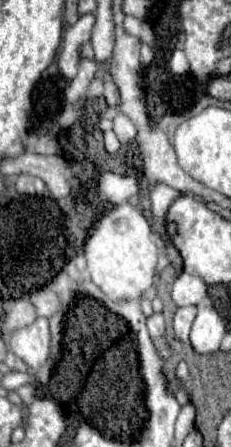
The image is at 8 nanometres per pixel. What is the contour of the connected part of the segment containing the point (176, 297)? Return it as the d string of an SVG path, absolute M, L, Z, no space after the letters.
M185 272L175 278L171 288L171 300L177 306L193 306L199 304L203 298L207 298L207 284L203 284L203 280Z

